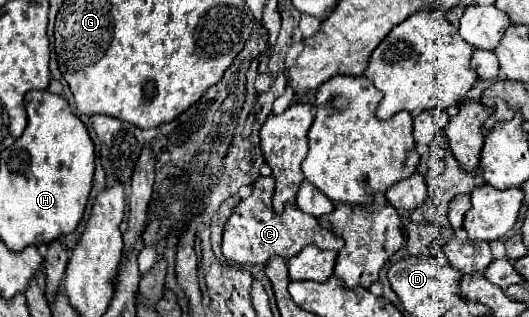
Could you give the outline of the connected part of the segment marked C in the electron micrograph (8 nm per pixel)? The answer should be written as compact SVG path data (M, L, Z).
M260 176L254 182L254 192L250 198L242 200L232 216L228 218L224 226L224 238L222 238L222 254L226 260L232 260L236 264L268 264L272 256L292 258L298 254L304 246L314 244L320 250L340 250L342 238L334 236L330 230L322 228L316 218L326 216L334 212L334 204L310 182L302 182L296 204L306 212L302 212L296 204L286 204L282 214L274 214L272 210L272 196L274 196L274 178L272 176Z

